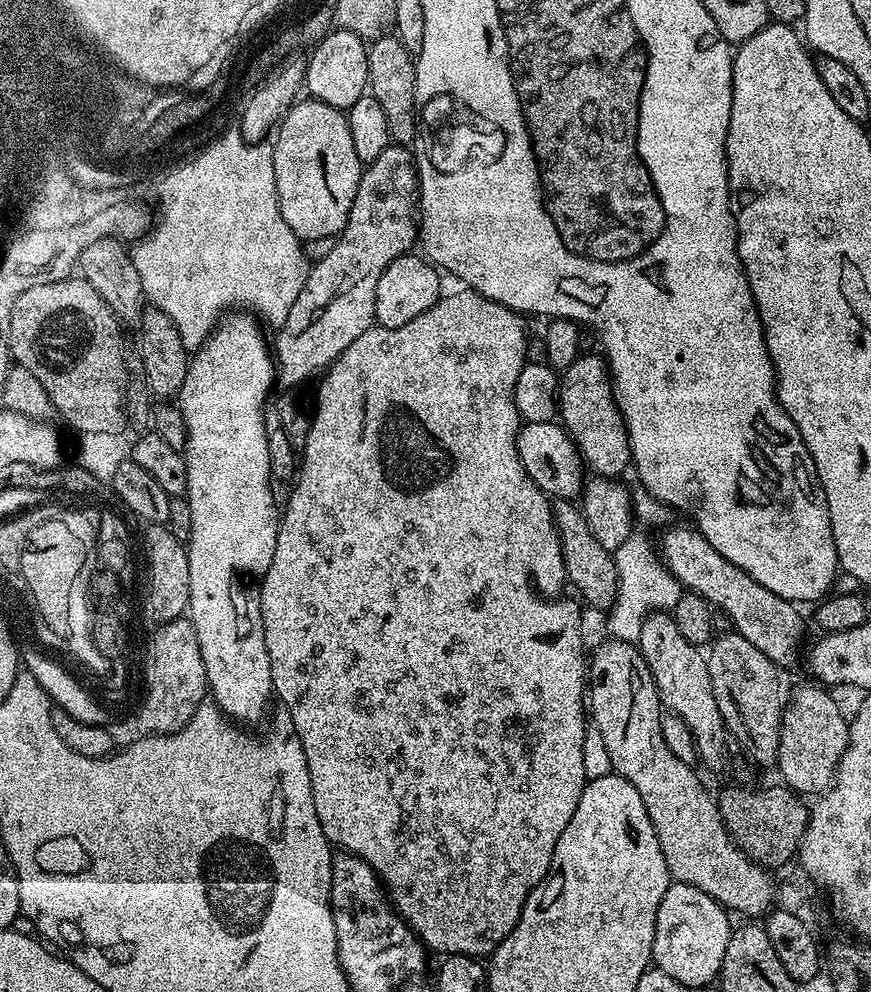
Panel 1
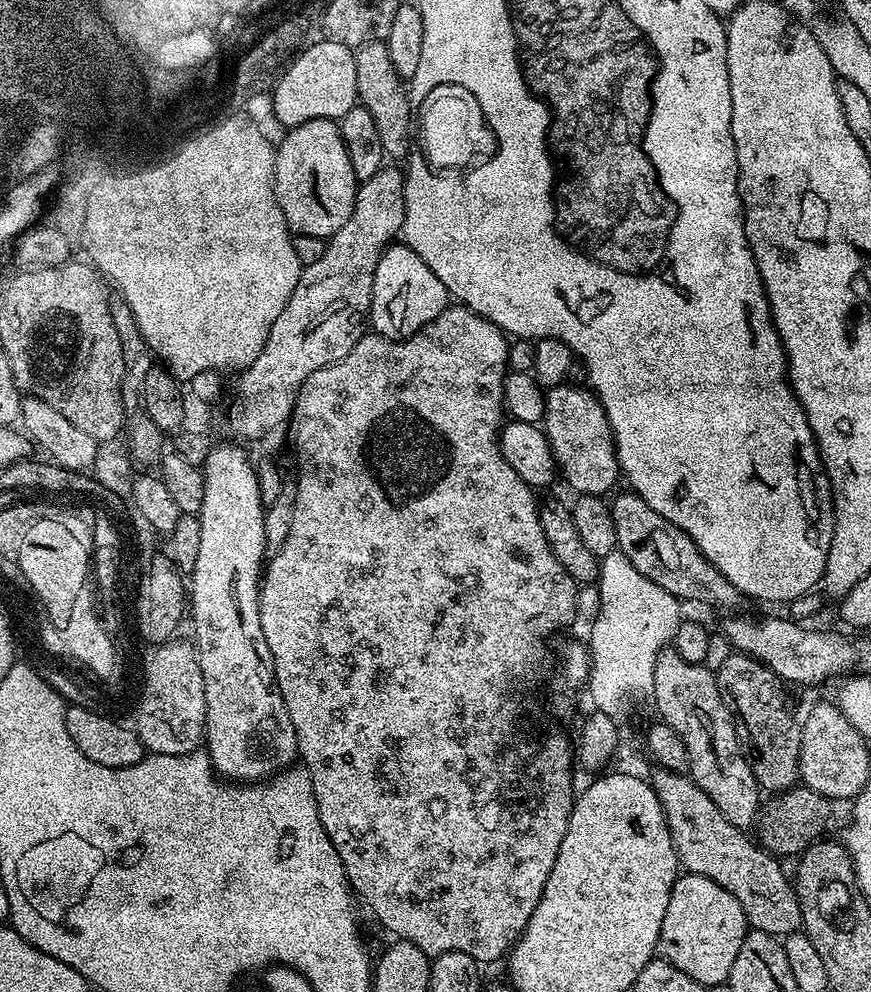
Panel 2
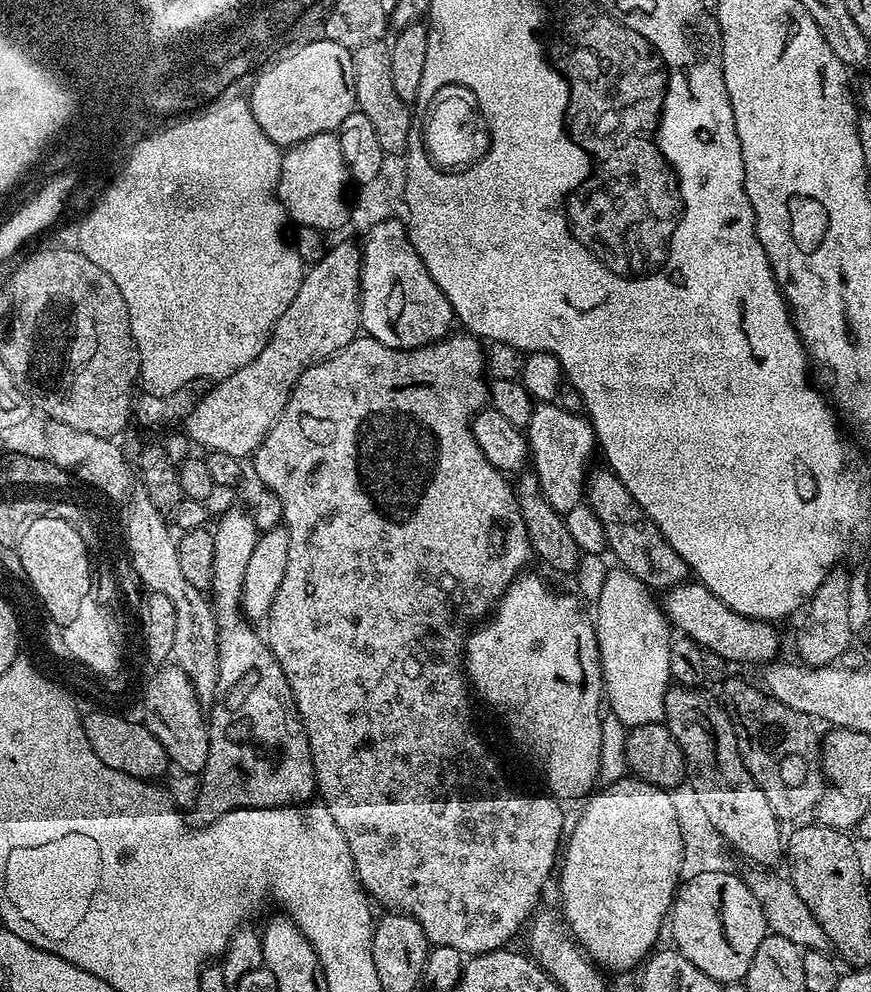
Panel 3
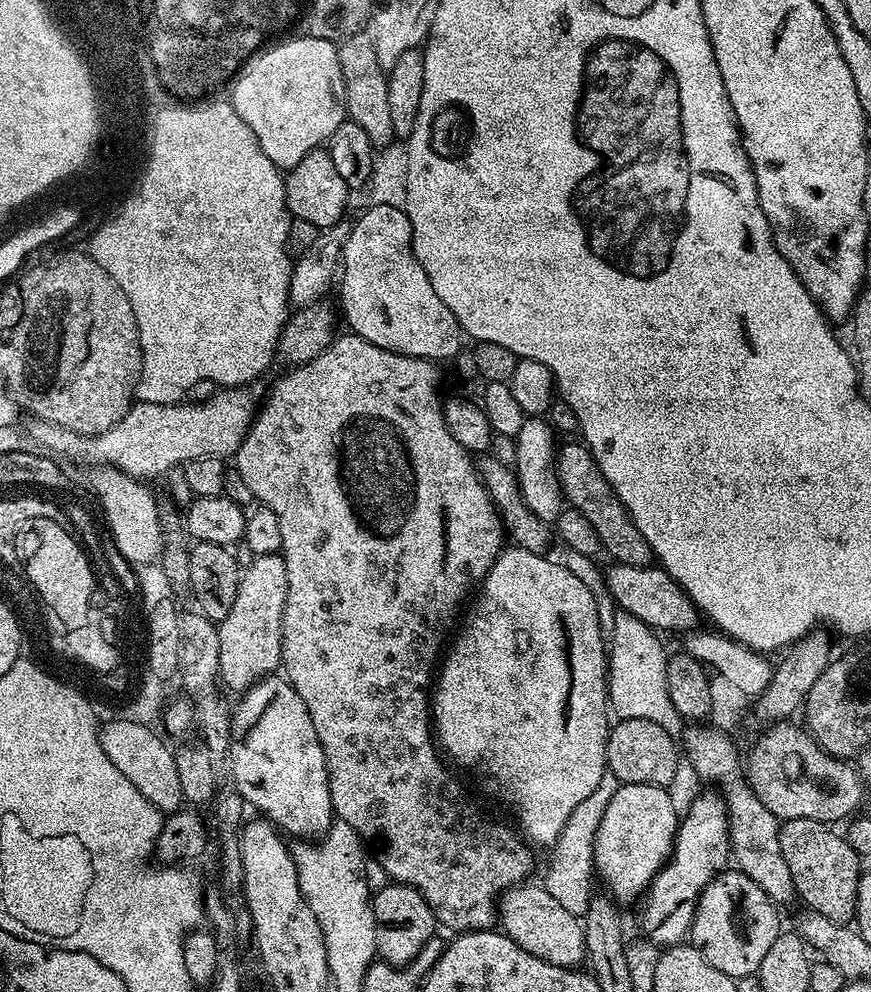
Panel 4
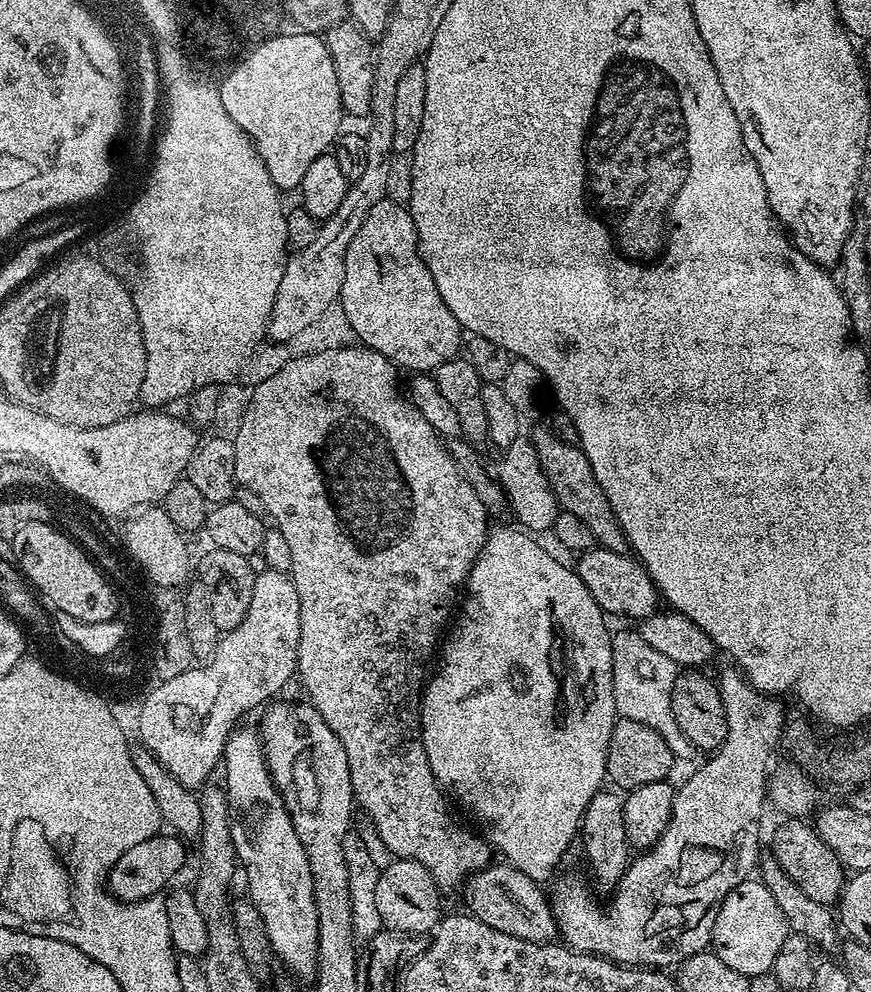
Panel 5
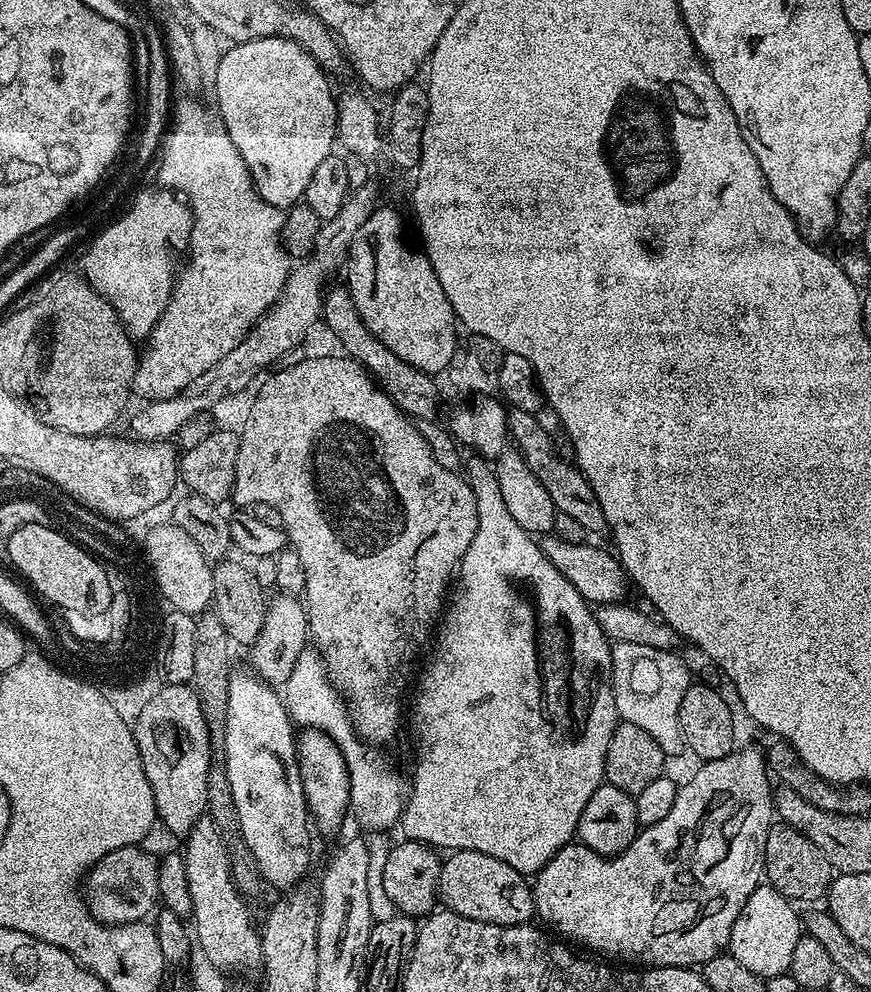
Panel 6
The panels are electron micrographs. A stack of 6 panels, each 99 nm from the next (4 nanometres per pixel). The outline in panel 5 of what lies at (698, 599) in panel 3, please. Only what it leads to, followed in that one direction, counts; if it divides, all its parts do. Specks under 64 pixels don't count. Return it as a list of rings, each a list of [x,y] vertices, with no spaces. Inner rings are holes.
[[[593,546],[588,551],[579,553],[577,560],[580,561],[575,561],[576,573],[582,582],[586,582],[586,590],[590,590],[594,602],[598,602],[600,609],[609,617],[625,616],[628,620],[639,622],[650,618],[658,610],[659,604],[656,603],[661,603],[662,597],[650,574],[635,555]]]

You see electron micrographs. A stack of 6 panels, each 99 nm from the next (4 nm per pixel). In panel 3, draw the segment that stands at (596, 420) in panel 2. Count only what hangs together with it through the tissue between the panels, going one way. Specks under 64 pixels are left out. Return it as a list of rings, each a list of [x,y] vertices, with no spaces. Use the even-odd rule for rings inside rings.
[[[540,402],[530,414],[526,429],[528,455],[531,471],[536,473],[540,492],[554,506],[554,510],[566,513],[582,503],[586,496],[586,481],[593,463],[592,455],[597,455],[596,432],[592,421],[579,411],[559,408],[556,402]],[[580,415],[580,416],[579,416]],[[589,463],[589,464],[588,464]]]

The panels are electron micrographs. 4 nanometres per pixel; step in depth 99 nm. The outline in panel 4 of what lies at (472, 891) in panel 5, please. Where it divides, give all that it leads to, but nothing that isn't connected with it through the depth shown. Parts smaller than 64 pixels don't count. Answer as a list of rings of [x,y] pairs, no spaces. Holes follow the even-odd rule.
[[[525,882],[508,888],[498,897],[498,924],[505,936],[511,938],[526,954],[534,954],[534,958],[542,958],[542,962],[550,962],[554,966],[576,968],[586,960],[584,950],[584,926],[581,917],[566,910],[548,894],[539,883]]]

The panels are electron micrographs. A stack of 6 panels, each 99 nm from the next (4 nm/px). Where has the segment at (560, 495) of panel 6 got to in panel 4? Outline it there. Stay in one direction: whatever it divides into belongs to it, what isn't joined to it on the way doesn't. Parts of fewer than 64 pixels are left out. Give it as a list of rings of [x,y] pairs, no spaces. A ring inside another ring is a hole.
[[[577,442],[577,444],[559,445],[556,453],[556,477],[560,483],[563,499],[571,508],[578,510],[578,514],[584,515],[589,520],[590,526],[594,526],[594,531],[598,533],[600,539],[601,549],[605,553],[609,552],[615,563],[639,568],[653,563],[652,547],[646,542],[646,538],[642,538],[626,506],[622,506],[610,482],[606,482],[606,478],[598,470],[598,462],[592,457],[587,444]]]

